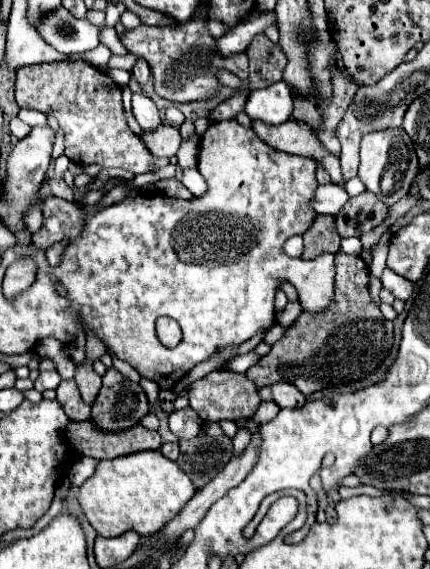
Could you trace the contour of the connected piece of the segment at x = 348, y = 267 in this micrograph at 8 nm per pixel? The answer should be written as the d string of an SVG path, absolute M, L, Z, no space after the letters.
M337 253L335 301L317 315L301 313L285 337L273 345L271 353L263 355L247 371L247 377L259 389L279 381L291 381L303 395L311 395L367 377L381 365L391 347L393 323L381 315L379 305L369 295L367 263L361 257L351 259L345 253Z

